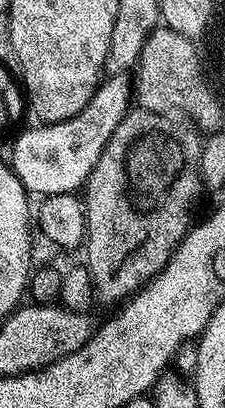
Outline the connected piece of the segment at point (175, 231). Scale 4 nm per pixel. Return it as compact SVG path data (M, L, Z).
M141 107L129 110L122 122L118 122L114 134L110 134L82 189L88 248L86 267L92 279L95 299L99 303L101 300L104 304L119 305L139 292L152 277L161 272L177 244L188 235L189 228L194 224L192 211L200 195L206 192L200 178L201 147L202 136L195 124L162 112L148 112Z

